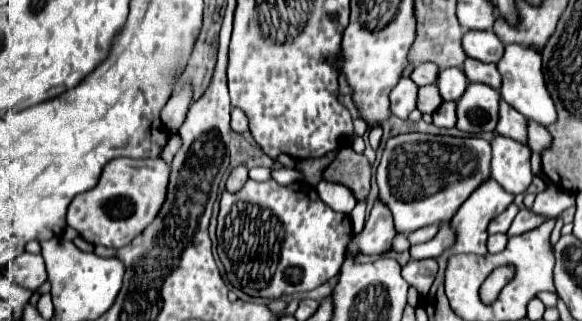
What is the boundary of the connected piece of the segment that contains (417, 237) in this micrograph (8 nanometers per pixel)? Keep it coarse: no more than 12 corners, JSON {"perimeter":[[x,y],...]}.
{"perimeter":[[425,226],[409,234],[411,244],[431,240],[439,226]]}

